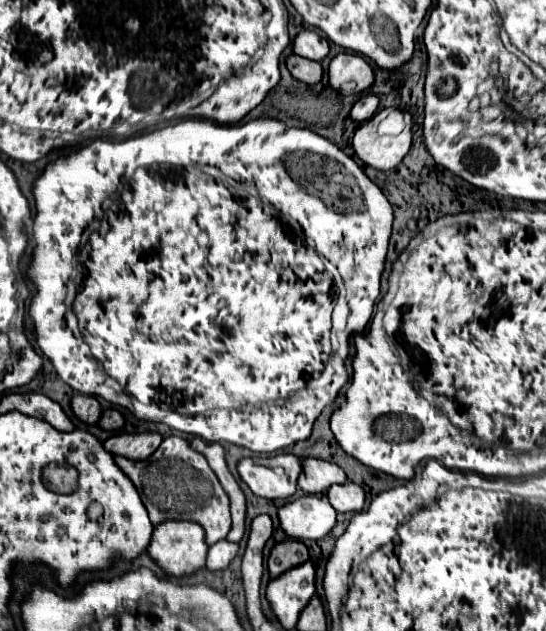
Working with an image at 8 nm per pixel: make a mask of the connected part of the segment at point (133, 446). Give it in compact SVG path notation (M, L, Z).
M116 433L104 441L104 449L114 455L122 455L128 459L146 459L152 455L158 445L162 443L162 437L158 433Z

